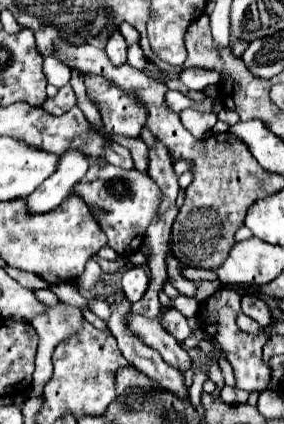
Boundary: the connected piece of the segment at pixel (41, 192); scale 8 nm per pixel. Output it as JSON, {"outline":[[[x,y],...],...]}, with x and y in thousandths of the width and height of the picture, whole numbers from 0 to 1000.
{"outline":[[[232,351],[204,370],[204,394],[113,460],[99,460],[106,502],[162,502],[197,493],[317,399],[317,366],[289,351]]]}

